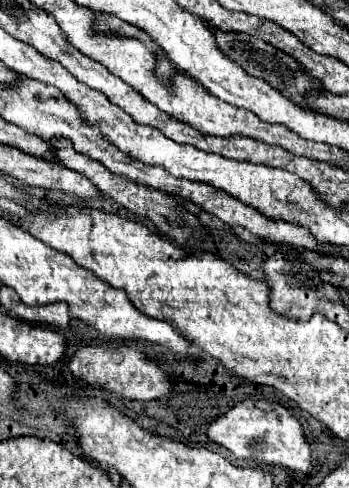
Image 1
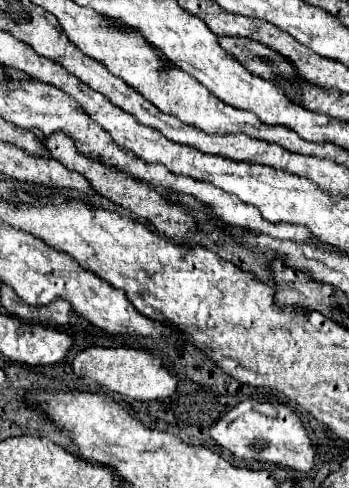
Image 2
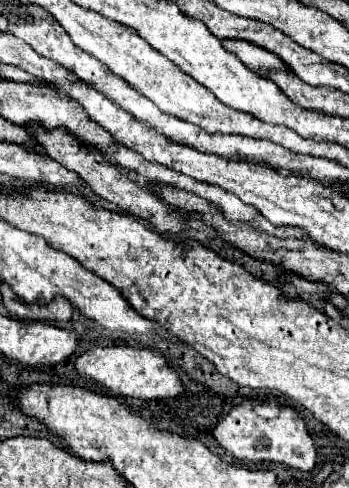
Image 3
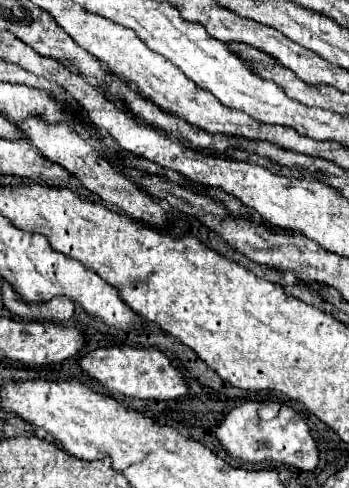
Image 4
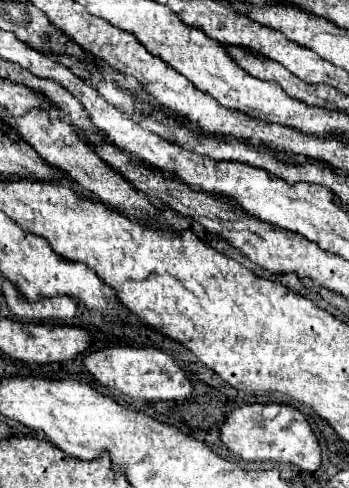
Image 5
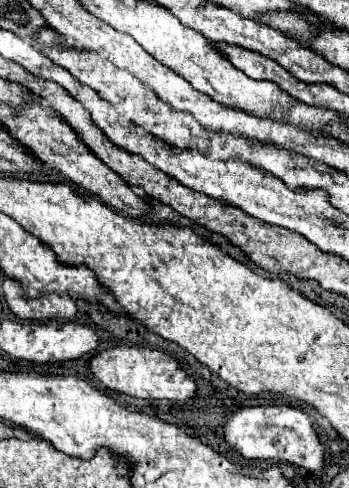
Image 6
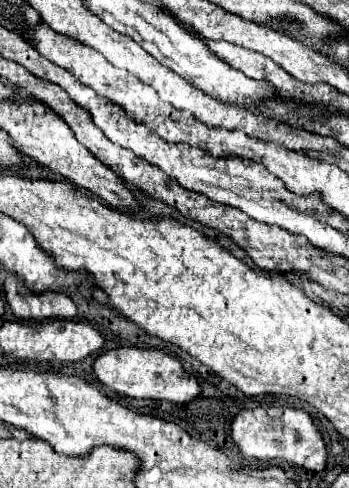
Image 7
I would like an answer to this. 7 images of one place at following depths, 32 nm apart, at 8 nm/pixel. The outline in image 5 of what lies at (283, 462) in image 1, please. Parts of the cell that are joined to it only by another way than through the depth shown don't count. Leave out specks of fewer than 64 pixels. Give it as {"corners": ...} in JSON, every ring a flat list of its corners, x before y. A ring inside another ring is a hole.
{"corners":[[244,404,228,416,226,424,220,430,220,438,234,454,250,462,258,462,258,460,290,462,308,472,316,472,322,462,320,460,322,450,308,424,308,418,300,410,290,408,290,406,282,406,278,416,274,416,272,420,266,420,262,416,260,404]]}

